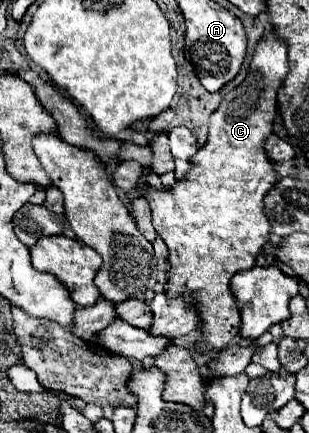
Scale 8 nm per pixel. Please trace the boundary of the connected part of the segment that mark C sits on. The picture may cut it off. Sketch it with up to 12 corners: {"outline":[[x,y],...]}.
{"outline":[[271,30],[183,182],[139,184],[191,292],[201,352],[239,332],[231,276],[269,242],[265,142],[287,44]]}

